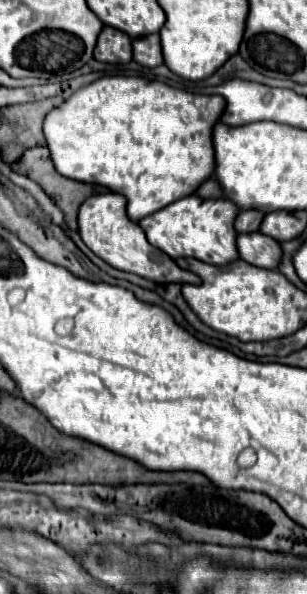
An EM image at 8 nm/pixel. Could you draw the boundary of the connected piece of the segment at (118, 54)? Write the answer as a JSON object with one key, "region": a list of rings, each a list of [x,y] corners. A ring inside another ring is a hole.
{"region":[[[105,26],[103,32],[99,34],[95,60],[107,64],[127,64],[131,60],[131,38],[121,30]]]}

